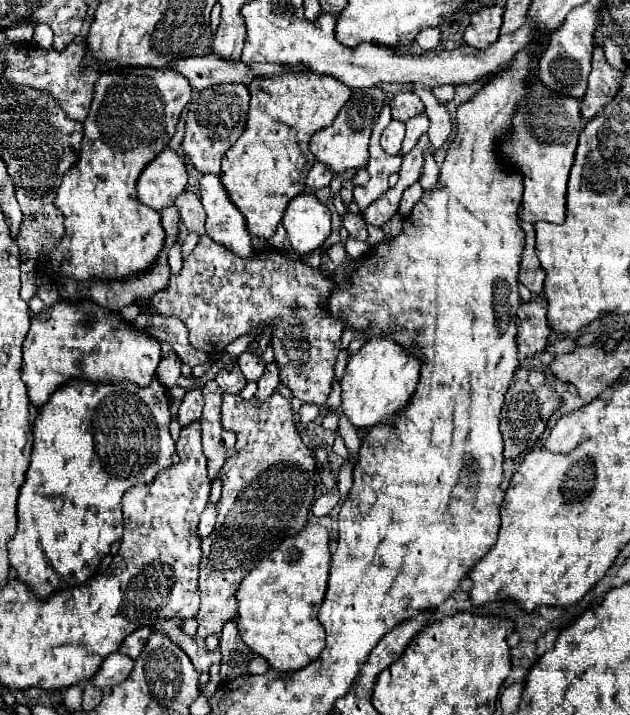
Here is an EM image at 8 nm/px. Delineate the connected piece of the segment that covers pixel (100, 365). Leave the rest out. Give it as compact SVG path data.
M64 300L32 320L22 350L22 380L28 388L28 398L36 408L44 406L54 390L64 386L66 380L88 380L94 384L128 380L144 388L152 382L162 358L160 342L156 338L134 330L114 312L104 312L102 308L96 308L96 304L64 304Z

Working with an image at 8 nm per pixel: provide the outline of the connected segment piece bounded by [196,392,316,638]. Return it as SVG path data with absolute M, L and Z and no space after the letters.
M274 392L268 400L260 402L256 398L244 400L238 394L224 394L222 396L222 412L220 422L224 430L230 430L236 434L236 456L228 458L220 470L222 480L221 498L216 506L216 528L212 536L204 538L202 548L202 560L200 560L200 578L198 578L198 592L200 592L200 612L196 614L198 620L198 634L200 638L206 638L210 634L220 634L222 626L238 616L236 606L236 590L240 582L246 578L246 574L256 568L264 556L270 556L278 548L278 544L288 538L296 536L308 522L310 506L314 502L314 472L316 472L316 458L308 450L308 446L302 442L296 412L292 410L290 402Z

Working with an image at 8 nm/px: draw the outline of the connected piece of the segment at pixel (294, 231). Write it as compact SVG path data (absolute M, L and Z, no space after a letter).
M304 192L290 200L282 224L296 254L314 252L330 236L330 210L314 194Z

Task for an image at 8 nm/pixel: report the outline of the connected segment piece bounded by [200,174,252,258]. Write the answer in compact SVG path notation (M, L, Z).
M204 174L200 178L200 200L206 210L206 234L216 242L234 252L238 258L252 256L250 234L240 216L240 210L228 200L220 176Z

